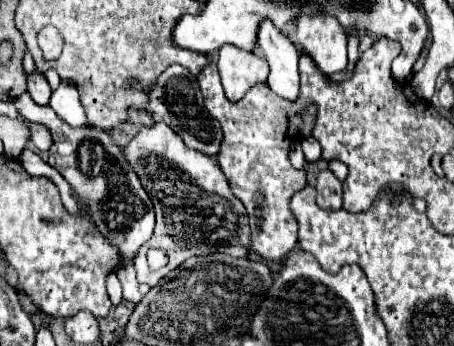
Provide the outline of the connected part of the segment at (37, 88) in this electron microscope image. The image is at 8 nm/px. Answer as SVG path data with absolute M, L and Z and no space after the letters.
M35 71L33 75L27 77L27 91L29 91L31 99L33 99L37 105L49 105L51 87L49 87L47 79L43 77L43 73Z

